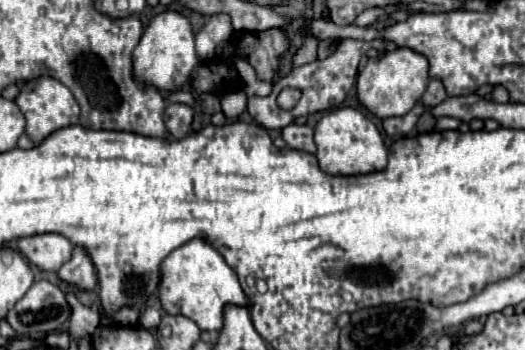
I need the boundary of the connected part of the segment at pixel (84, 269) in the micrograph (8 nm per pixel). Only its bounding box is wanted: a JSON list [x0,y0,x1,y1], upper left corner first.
[59,245,97,291]

